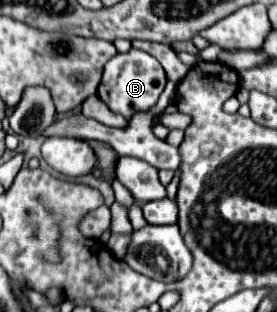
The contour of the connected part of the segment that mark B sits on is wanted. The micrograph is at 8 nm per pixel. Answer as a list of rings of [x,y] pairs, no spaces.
[[[131,49],[127,53],[119,53],[119,55],[115,55],[113,59],[107,61],[101,85],[97,89],[97,97],[113,113],[119,113],[129,121],[135,113],[145,113],[151,107],[155,107],[159,95],[165,89],[165,83],[167,83],[167,77],[165,77],[161,63],[145,51]]]

